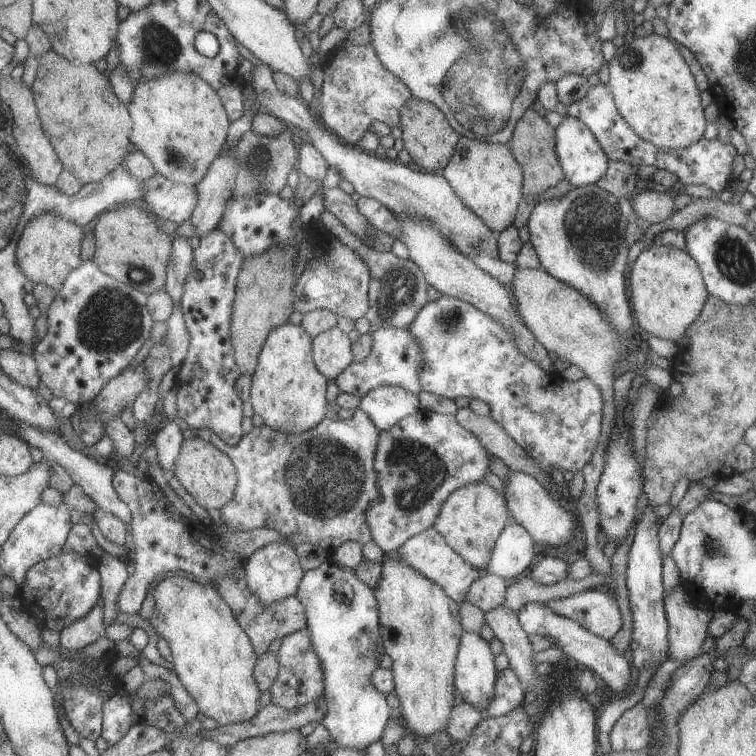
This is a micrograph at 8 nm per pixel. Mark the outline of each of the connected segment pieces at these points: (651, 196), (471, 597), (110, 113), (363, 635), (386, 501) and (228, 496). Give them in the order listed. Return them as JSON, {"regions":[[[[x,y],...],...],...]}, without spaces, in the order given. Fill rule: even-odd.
{"regions":[[[[641,191],[629,200],[638,218],[650,224],[661,222],[673,214],[672,193]]],[[[489,573],[471,584],[465,600],[485,613],[502,604],[507,586],[504,576]]],[[[49,51],[39,58],[39,67],[32,89],[37,96],[45,132],[49,132],[49,138],[53,140],[53,146],[57,148],[56,151],[65,169],[75,174],[83,186],[103,180],[124,164],[125,157],[130,152],[128,148],[132,145],[133,116],[128,106],[113,92],[109,78],[97,66],[74,65],[57,51]]],[[[329,560],[319,568],[306,571],[296,594],[305,605],[308,616],[308,629],[312,632],[312,645],[320,656],[324,666],[326,699],[328,711],[320,724],[328,731],[338,748],[353,747],[359,750],[369,748],[373,742],[381,740],[385,727],[397,713],[389,706],[387,695],[373,684],[373,673],[381,667],[379,664],[382,644],[380,604],[376,590],[357,576],[356,569],[341,566],[335,560]]],[[[421,409],[417,414],[409,415],[388,431],[382,431],[376,454],[380,496],[366,512],[374,541],[387,555],[391,555],[399,551],[407,540],[426,528],[433,527],[444,500],[451,492],[462,484],[483,481],[483,475],[489,472],[487,468],[489,458],[487,450],[478,438],[463,428],[454,415],[440,415]]],[[[197,435],[185,439],[174,474],[205,510],[220,510],[235,498],[239,482],[236,464],[212,442]]]]}

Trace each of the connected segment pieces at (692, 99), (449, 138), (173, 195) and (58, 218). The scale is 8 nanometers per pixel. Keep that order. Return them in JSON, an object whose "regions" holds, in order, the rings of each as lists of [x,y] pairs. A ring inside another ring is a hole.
{"regions":[[[[651,33],[645,37],[633,37],[618,46],[610,59],[608,87],[614,98],[614,107],[633,132],[648,143],[660,149],[678,149],[688,147],[704,136],[706,118],[699,99],[699,90],[695,85],[693,74],[685,60],[675,48],[669,37]]],[[[413,96],[409,102],[401,109],[402,139],[405,142],[405,148],[409,152],[412,164],[417,164],[421,168],[431,172],[440,172],[447,166],[448,160],[452,158],[453,151],[456,148],[459,138],[457,133],[448,123],[444,113],[439,112],[436,105],[421,100]]],[[[161,173],[143,181],[145,202],[158,217],[180,225],[191,220],[200,201],[200,193],[193,185],[176,183]]],[[[45,213],[35,220],[30,220],[21,232],[21,240],[15,243],[18,261],[23,272],[36,284],[45,283],[56,291],[64,287],[69,273],[79,268],[82,258],[82,243],[86,237],[83,225],[67,220],[57,213]]]]}

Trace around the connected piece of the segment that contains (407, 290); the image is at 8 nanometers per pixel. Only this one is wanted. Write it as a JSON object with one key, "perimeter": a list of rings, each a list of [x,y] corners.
{"perimeter":[[[327,209],[320,221],[326,235],[340,238],[348,247],[354,248],[368,262],[369,268],[372,270],[370,307],[365,316],[372,324],[372,330],[376,331],[384,327],[408,329],[428,301],[423,269],[411,258],[399,258],[391,251],[381,252],[369,247],[356,234],[353,234],[340,218]]]}

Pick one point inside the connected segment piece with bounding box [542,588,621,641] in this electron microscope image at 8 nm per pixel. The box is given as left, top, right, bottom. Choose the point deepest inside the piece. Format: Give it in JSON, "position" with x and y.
{"position":[595,610]}

